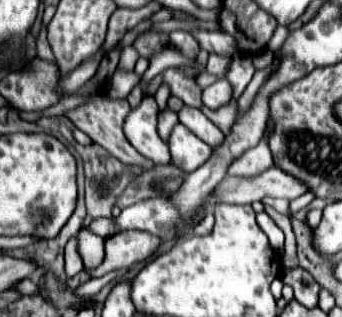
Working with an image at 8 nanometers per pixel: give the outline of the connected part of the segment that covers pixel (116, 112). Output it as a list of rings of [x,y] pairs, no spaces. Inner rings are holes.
[[[97,89],[97,91],[91,95],[91,99],[89,99],[87,105],[77,107],[77,109],[65,113],[65,115],[75,123],[75,127],[79,127],[83,133],[87,133],[93,143],[99,143],[103,149],[107,149],[111,155],[115,155],[119,161],[123,161],[125,165],[137,165],[137,167],[141,167],[143,171],[149,171],[149,169],[153,169],[157,163],[153,163],[151,159],[143,157],[143,155],[125,139],[125,135],[123,135],[123,131],[121,131],[121,123],[123,123],[123,119],[125,119],[125,115],[127,115],[129,111],[131,111],[131,107],[129,107],[127,99],[109,101],[109,99],[103,97],[103,91]]]

